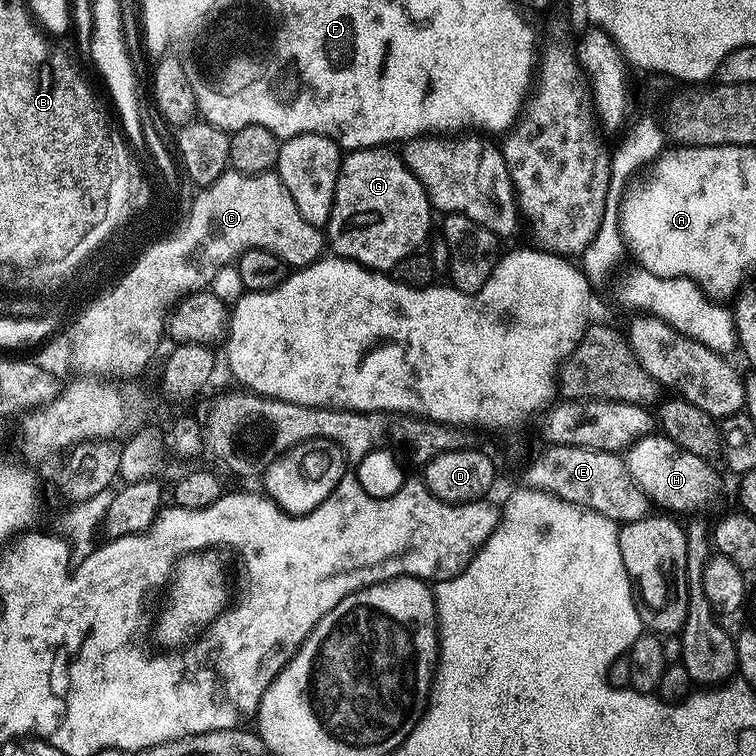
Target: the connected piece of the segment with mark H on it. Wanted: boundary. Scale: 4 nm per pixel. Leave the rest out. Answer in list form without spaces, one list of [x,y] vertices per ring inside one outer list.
[[[663,434],[644,436],[631,448],[627,449],[628,469],[633,478],[651,501],[661,504],[661,509],[672,514],[692,512],[695,508],[708,508],[720,492],[720,480],[716,477],[713,465],[698,454],[680,448],[674,440]]]

